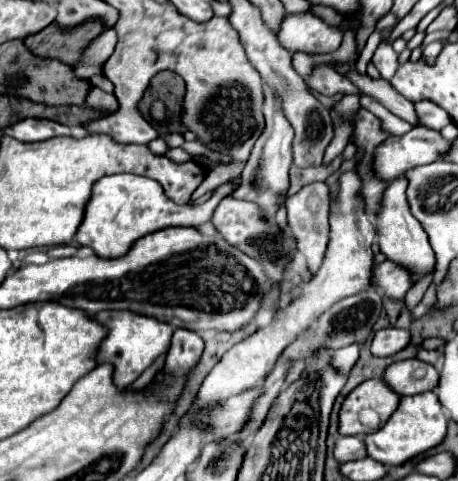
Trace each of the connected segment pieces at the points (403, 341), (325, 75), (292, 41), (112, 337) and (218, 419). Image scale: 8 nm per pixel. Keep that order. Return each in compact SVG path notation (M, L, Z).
M384 328L384 330L376 332L370 350L374 356L392 356L392 354L404 350L410 344L410 338L412 338L412 334L408 330Z
M316 66L306 84L308 84L310 88L316 88L316 90L318 90L320 94L324 94L324 96L334 96L334 94L338 93L362 96L361 91L352 84L350 78L332 72L330 66Z
M286 12L274 34L280 46L284 46L288 52L328 54L334 52L342 42L340 28L326 24L310 12Z
M108 310L108 312L96 314L96 320L110 328L98 352L98 364L104 364L104 362L114 364L114 380L118 386L132 384L148 366L152 366L152 362L168 350L170 338L174 332L174 328L168 328L168 324L152 320L150 316L140 316L136 312Z
M252 388L252 392L246 392L244 396L234 396L232 400L220 404L220 408L212 412L214 436L228 436L240 432L246 426L246 420L258 396L262 396L262 388Z

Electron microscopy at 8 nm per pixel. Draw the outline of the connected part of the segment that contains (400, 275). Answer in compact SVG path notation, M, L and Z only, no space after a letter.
M386 260L374 268L374 286L384 290L390 298L404 298L404 294L414 286L414 276L404 266Z

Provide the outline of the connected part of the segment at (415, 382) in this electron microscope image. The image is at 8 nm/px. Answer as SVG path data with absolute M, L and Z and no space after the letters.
M418 358L394 362L384 372L384 380L392 384L392 388L396 388L396 392L402 396L430 392L438 386L438 378L440 372L432 364L426 364Z

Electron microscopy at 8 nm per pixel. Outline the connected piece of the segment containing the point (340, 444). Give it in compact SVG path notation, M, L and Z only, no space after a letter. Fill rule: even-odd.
M342 436L338 442L336 442L336 448L334 448L334 456L336 460L340 460L342 464L344 462L352 462L352 460L358 460L358 458L366 458L366 446L364 446L364 438L362 436Z

